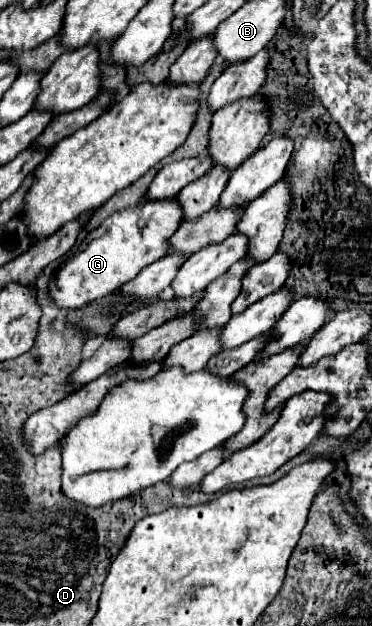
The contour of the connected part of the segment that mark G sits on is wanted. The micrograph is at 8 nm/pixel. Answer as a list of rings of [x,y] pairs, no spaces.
[[[146,202],[112,214],[96,230],[88,232],[86,246],[66,260],[48,284],[50,300],[62,310],[80,310],[98,298],[112,294],[118,286],[136,278],[148,264],[160,260],[168,252],[168,238],[180,226],[180,210],[168,202]]]

